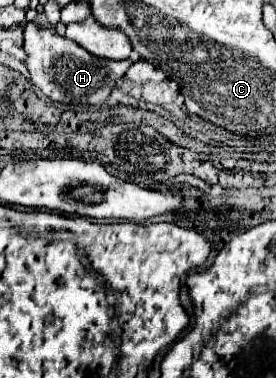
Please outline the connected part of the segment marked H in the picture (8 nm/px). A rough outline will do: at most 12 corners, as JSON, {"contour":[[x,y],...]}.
{"contour":[[25,24],[31,82],[53,102],[101,106],[131,60],[89,54]]}

